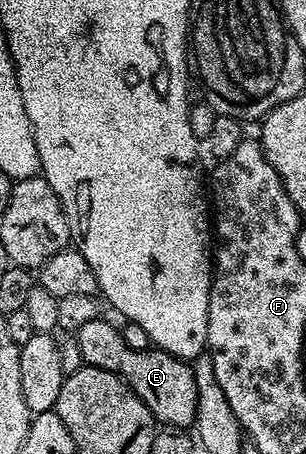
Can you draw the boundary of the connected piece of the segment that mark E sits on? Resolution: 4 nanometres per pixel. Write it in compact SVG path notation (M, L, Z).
M101 316L92 319L92 323L84 323L84 327L78 329L76 340L80 347L83 365L117 373L129 385L130 390L145 403L148 411L152 411L159 426L173 427L178 431L193 426L198 392L194 370L187 362L166 353L163 349L128 347L121 332L104 323Z

